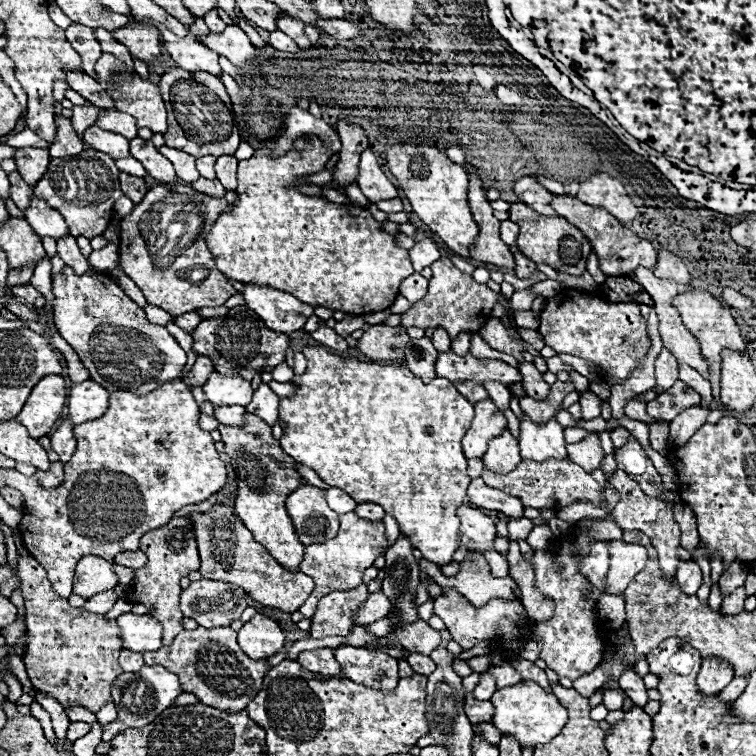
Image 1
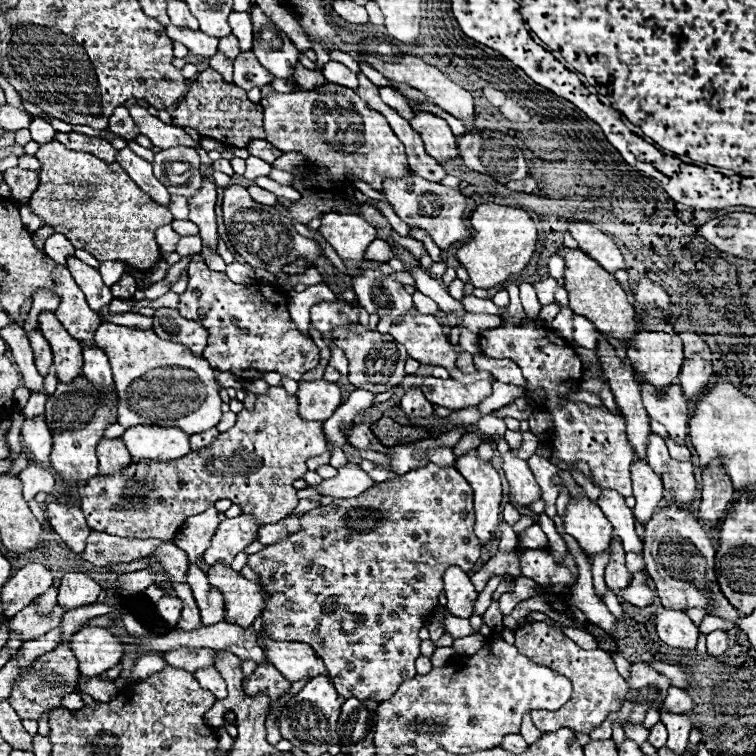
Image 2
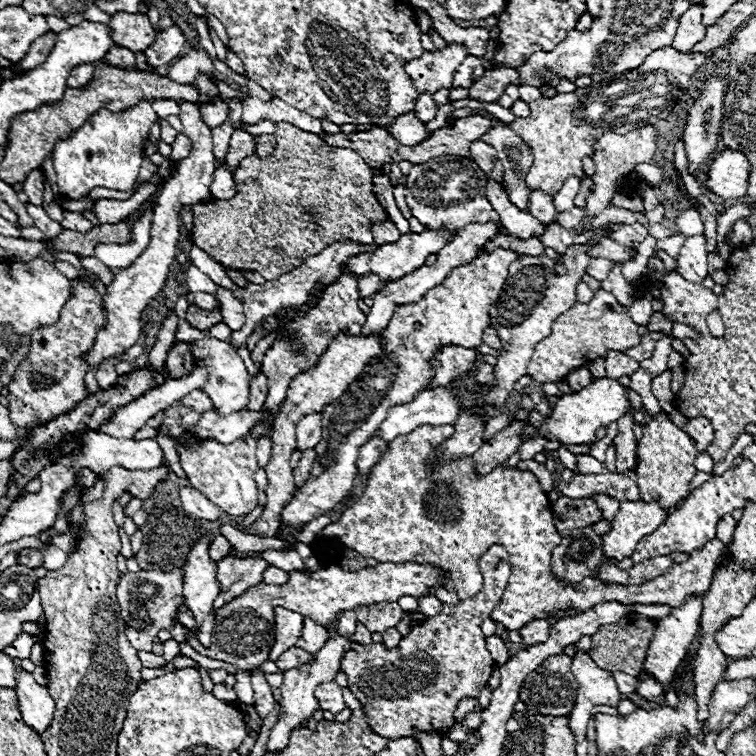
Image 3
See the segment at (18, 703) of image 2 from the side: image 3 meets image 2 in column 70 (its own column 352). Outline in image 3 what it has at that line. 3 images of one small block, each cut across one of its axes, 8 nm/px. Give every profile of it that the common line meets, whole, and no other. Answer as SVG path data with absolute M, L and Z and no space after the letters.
M492 546L480 558L480 570L484 576L482 590L468 600L460 600L458 606L444 604L442 612L434 618L428 618L420 626L414 626L406 638L400 640L398 648L386 650L382 644L354 644L354 648L342 658L342 672L348 676L350 692L362 702L362 710L368 716L368 722L378 736L386 736L388 740L398 740L398 736L410 736L412 726L418 730L442 730L454 724L454 710L462 698L478 698L480 690L486 686L492 670L494 660L486 650L486 636L482 634L480 626L490 612L500 602L504 588L510 576L510 560L502 546Z

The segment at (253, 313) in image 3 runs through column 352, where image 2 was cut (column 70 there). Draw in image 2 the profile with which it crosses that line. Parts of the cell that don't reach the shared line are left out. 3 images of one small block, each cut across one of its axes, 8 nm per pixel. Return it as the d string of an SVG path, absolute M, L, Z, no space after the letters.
M54 232L46 244L44 244L44 252L58 264L66 264L66 258L74 256L74 246L70 244L70 240L66 236L62 236L60 232Z

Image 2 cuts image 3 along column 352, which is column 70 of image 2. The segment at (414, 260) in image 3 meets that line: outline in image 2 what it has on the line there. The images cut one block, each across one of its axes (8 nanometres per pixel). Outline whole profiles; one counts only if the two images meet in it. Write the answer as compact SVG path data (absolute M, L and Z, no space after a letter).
M68 258L66 260L66 268L70 270L72 278L76 280L76 284L82 288L82 292L86 294L86 302L90 304L92 310L100 310L102 306L110 304L112 302L112 292L108 286L104 286L102 278L100 278L100 272L84 262L80 262L78 258Z

